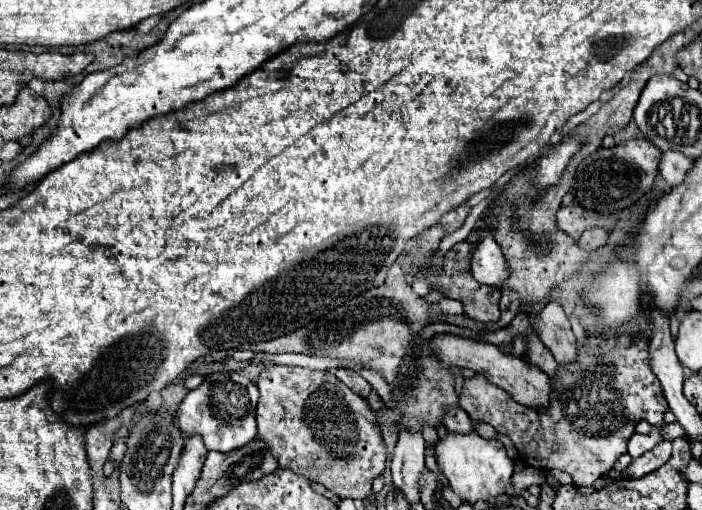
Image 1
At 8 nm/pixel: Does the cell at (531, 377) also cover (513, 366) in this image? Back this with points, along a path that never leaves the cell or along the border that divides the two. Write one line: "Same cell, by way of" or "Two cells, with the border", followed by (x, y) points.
Same cell, by way of (520, 374)

